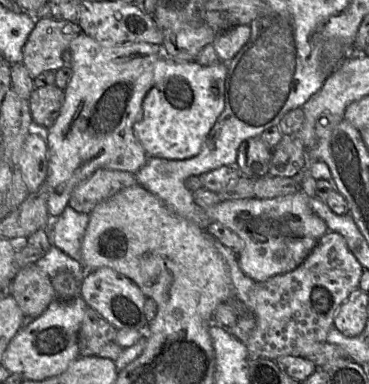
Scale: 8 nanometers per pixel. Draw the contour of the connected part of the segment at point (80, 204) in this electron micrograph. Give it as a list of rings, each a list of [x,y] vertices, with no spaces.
[[[98,169],[74,188],[68,205],[79,213],[89,215],[98,203],[136,184],[134,173]]]

